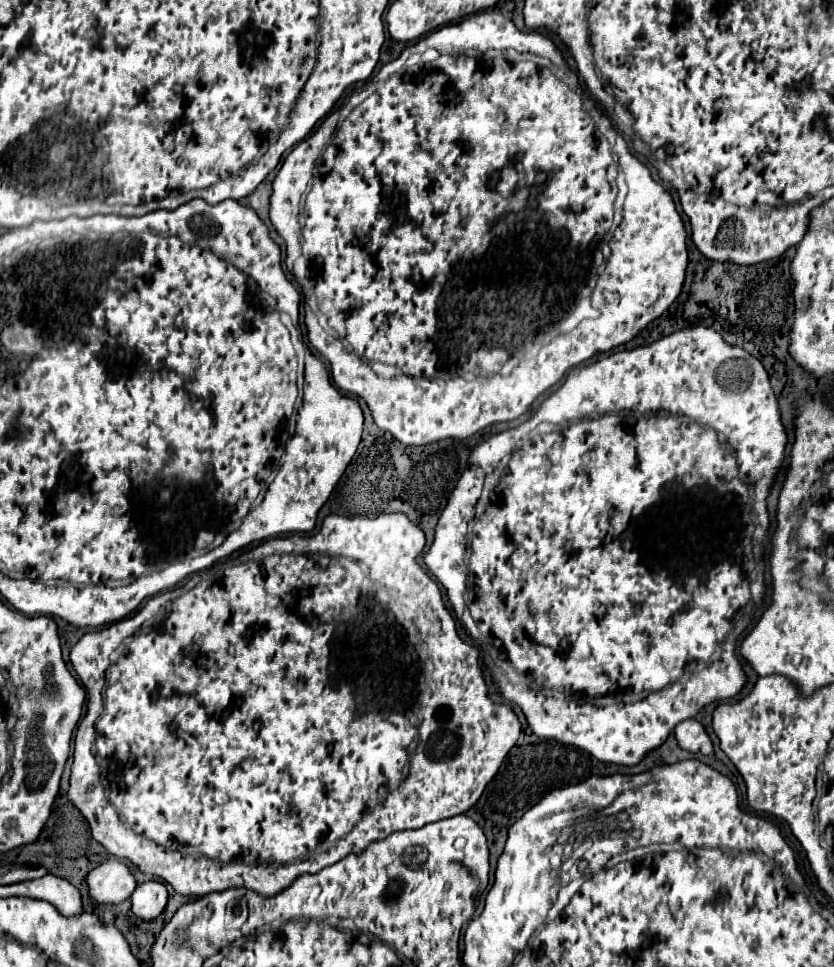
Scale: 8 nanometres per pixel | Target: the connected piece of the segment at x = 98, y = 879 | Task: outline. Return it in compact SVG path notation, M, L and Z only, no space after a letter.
M108 860L88 872L86 886L94 904L120 904L132 896L136 880L124 862Z

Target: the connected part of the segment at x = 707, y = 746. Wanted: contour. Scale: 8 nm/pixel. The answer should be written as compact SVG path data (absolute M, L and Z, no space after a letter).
M694 718L682 720L674 728L674 736L676 736L680 748L684 748L688 752L702 752L706 756L712 756L712 740L698 720L694 720Z

